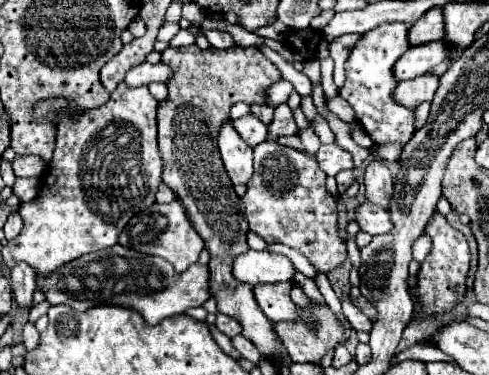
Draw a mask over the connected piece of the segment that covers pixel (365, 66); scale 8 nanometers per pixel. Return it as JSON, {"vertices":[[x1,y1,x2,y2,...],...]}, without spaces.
{"vertices":[[386,23,378,29,372,29,362,35,356,47,346,61,346,83,340,89,340,95,350,103,356,113,358,125,370,135,374,145,400,143,406,147,408,139,414,135,414,109,394,103,394,87,398,79,394,77,394,63,410,49,408,29,404,23]]}

